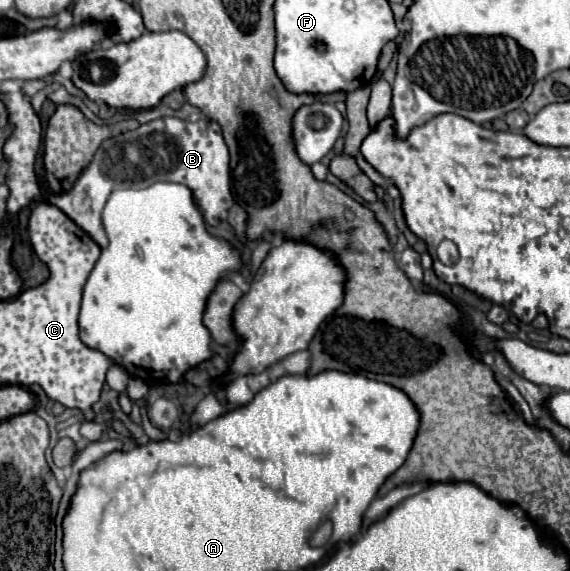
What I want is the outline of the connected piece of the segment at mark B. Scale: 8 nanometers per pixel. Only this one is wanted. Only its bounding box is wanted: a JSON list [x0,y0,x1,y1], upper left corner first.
[49,118,233,248]

